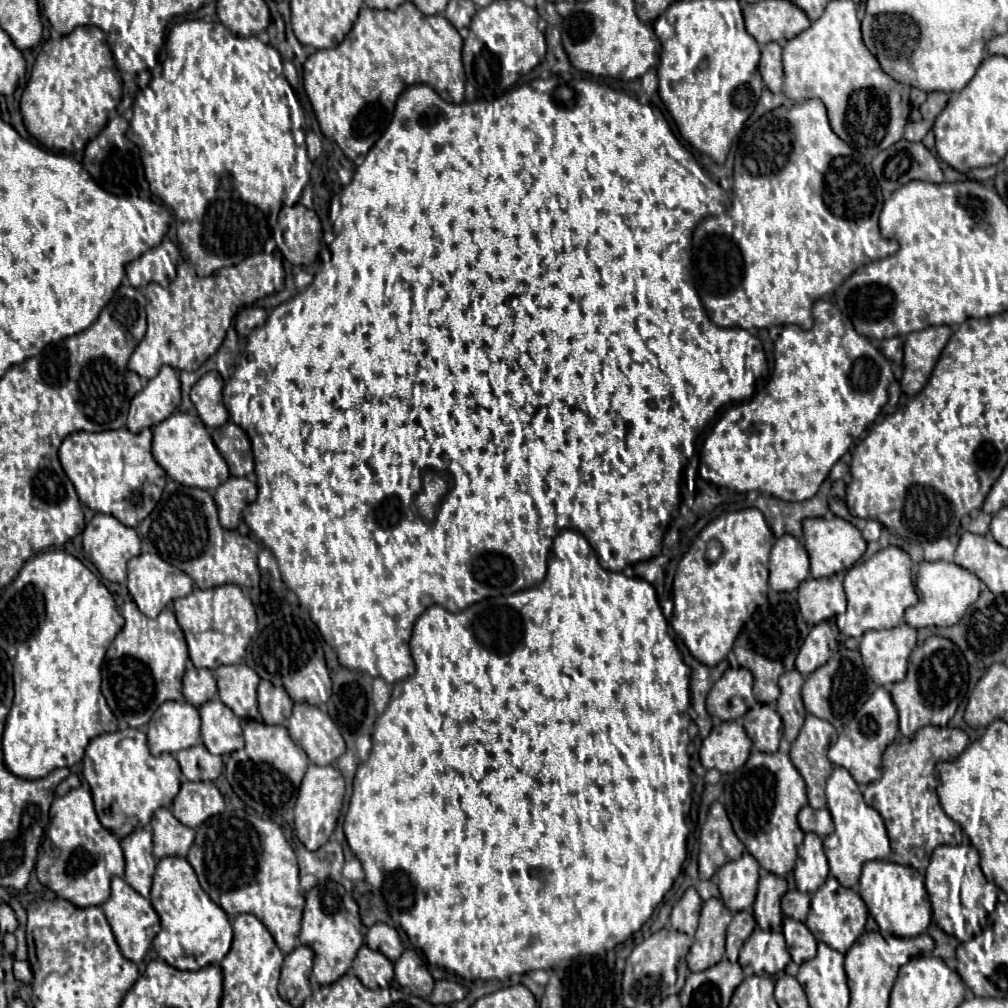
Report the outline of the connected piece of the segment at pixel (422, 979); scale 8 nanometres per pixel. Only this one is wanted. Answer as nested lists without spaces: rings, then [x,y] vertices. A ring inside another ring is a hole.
[[[407,949],[401,959],[395,961],[395,979],[401,987],[407,987],[413,995],[421,995],[423,999],[431,995],[435,985],[435,979],[431,977],[427,965],[413,949]]]

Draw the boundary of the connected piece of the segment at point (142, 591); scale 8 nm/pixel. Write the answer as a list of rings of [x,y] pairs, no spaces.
[[[141,553],[133,557],[127,563],[127,567],[129,567],[129,575],[127,575],[129,593],[137,603],[137,607],[141,609],[141,613],[145,613],[147,617],[157,617],[171,601],[189,595],[189,591],[193,589],[193,579],[189,575],[185,575],[181,569],[169,565],[159,555],[153,553]]]

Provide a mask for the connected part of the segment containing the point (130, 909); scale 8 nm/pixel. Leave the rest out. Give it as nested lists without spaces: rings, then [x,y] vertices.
[[[113,877],[111,879],[111,897],[109,897],[109,901],[103,903],[103,911],[105,911],[105,917],[113,929],[113,935],[117,939],[119,947],[121,947],[121,953],[127,959],[139,963],[145,957],[153,937],[161,931],[159,915],[153,909],[151,901],[145,899],[143,895],[139,895],[137,891],[133,891],[121,877]]]

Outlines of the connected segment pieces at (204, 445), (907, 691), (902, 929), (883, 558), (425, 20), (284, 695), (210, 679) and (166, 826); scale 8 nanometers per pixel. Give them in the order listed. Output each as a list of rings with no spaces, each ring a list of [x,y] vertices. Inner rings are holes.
[[[177,411],[153,429],[153,457],[157,459],[157,463],[161,463],[171,479],[187,487],[199,487],[209,491],[229,477],[229,467],[217,451],[211,435],[207,433],[201,419],[191,413]]]
[[[929,635],[923,645],[917,645],[909,657],[907,677],[889,687],[891,699],[899,713],[899,729],[905,737],[915,735],[925,725],[947,727],[949,719],[955,715],[959,703],[967,695],[969,671],[963,651],[941,635]]]
[[[881,859],[865,863],[859,879],[859,895],[865,899],[879,929],[897,937],[917,937],[931,923],[931,901],[925,889],[925,877],[913,867]]]
[[[885,547],[875,553],[869,561],[857,563],[845,575],[845,594],[847,598],[846,611],[836,618],[839,631],[846,637],[860,637],[869,629],[889,629],[903,621],[903,613],[913,603],[919,603],[913,577],[911,577],[911,557],[901,547]]]
[[[405,1],[395,11],[361,9],[359,19],[335,49],[321,49],[307,57],[303,83],[321,131],[335,141],[347,159],[365,155],[391,121],[395,101],[407,85],[425,83],[447,103],[462,103],[465,73],[463,39],[441,15],[425,16]]]
[[[282,677],[281,683],[277,686],[266,679],[261,679],[257,695],[259,695],[259,699],[257,699],[259,713],[261,713],[263,721],[269,725],[285,725],[289,719],[289,711],[285,711],[285,709],[289,709],[293,705],[293,701],[283,687]]]
[[[189,663],[183,677],[183,695],[187,703],[195,707],[213,699],[217,695],[217,683],[213,673],[209,669],[199,669]]]
[[[157,809],[151,819],[153,829],[153,855],[157,859],[179,855],[185,857],[195,841],[195,831],[181,821],[169,809]]]

